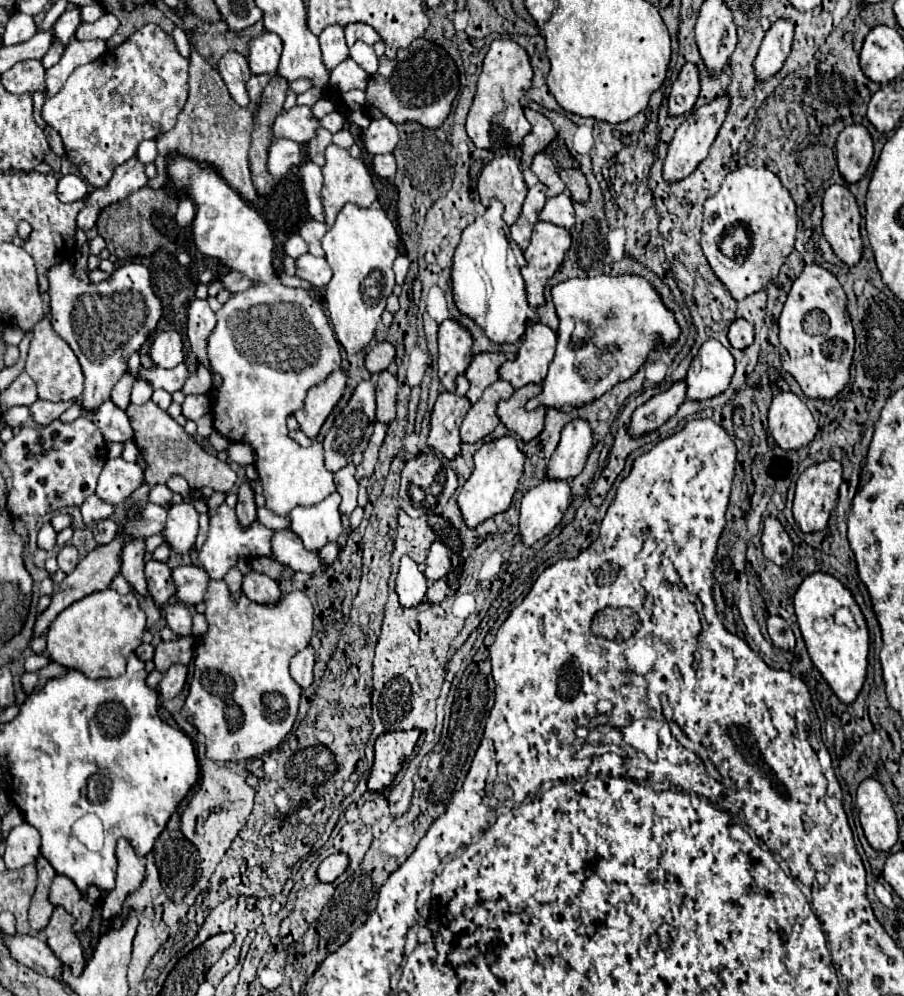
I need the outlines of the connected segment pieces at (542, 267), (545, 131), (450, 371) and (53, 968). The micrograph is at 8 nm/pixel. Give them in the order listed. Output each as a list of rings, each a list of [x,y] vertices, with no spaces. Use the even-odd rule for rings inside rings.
[[[538,222],[534,226],[528,248],[524,250],[526,266],[522,276],[526,282],[526,298],[532,308],[544,304],[546,282],[554,276],[570,248],[570,234],[562,226]]]
[[[524,108],[524,116],[532,126],[532,132],[522,140],[522,162],[520,168],[530,168],[532,158],[542,152],[554,138],[556,138],[556,130],[552,126],[552,122],[542,116],[540,112],[534,112],[530,108]]]
[[[444,320],[438,330],[438,378],[446,392],[456,390],[454,378],[464,374],[472,360],[472,336],[454,320]]]
[[[4,934],[4,944],[16,962],[36,970],[38,974],[60,978],[62,962],[52,954],[48,944],[42,942],[40,938],[30,934],[12,934],[12,936]]]

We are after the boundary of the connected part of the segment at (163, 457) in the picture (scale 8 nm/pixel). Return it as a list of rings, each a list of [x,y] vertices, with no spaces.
[[[146,402],[142,406],[130,404],[128,420],[134,430],[134,442],[140,448],[144,460],[146,460],[146,484],[166,484],[170,476],[184,476],[190,488],[204,488],[212,486],[216,492],[230,492],[236,482],[236,472],[228,466],[228,462],[218,460],[216,456],[208,454],[202,446],[198,446],[184,428],[170,418],[168,412],[160,410],[154,402]]]

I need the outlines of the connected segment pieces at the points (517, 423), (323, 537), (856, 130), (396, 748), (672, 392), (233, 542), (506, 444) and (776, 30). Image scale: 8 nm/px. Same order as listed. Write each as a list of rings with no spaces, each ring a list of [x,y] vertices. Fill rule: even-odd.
[[[528,384],[518,388],[508,400],[500,400],[498,402],[498,418],[502,420],[502,424],[512,430],[514,434],[518,434],[522,438],[522,442],[530,442],[532,438],[536,438],[542,428],[544,428],[544,414],[546,408],[538,406],[536,410],[526,410],[526,402],[536,396],[538,392],[542,392],[540,384]]]
[[[334,492],[316,506],[298,506],[290,512],[290,530],[296,536],[300,536],[302,544],[308,552],[318,552],[322,546],[326,546],[328,542],[336,542],[336,538],[340,536],[342,524],[340,524],[338,506],[340,506],[340,494]]]
[[[862,124],[848,126],[836,140],[836,160],[842,178],[856,184],[866,174],[872,162],[872,138]]]
[[[384,732],[376,738],[374,766],[368,778],[368,790],[378,792],[392,784],[394,776],[400,772],[402,762],[412,754],[420,732]]]
[[[678,380],[666,392],[652,396],[646,404],[636,408],[632,422],[630,422],[630,434],[642,436],[646,432],[656,430],[670,416],[676,414],[678,406],[684,402],[684,398],[686,398],[686,380]]]
[[[220,504],[220,508],[216,510],[216,514],[210,518],[210,530],[206,536],[206,542],[200,550],[200,558],[202,558],[202,566],[208,572],[208,576],[212,580],[220,580],[224,578],[224,574],[236,566],[238,558],[256,558],[256,556],[270,556],[270,538],[272,538],[272,530],[262,526],[260,522],[254,524],[248,530],[242,530],[236,518],[234,508],[230,508],[228,504]]]
[[[512,436],[496,438],[488,444],[482,444],[480,450],[474,454],[474,470],[472,476],[466,480],[462,492],[458,494],[458,506],[462,518],[468,528],[476,528],[480,522],[506,512],[512,504],[512,496],[518,488],[518,480],[524,472],[524,454],[518,450],[516,440]]]
[[[778,20],[764,36],[758,56],[754,60],[754,76],[758,82],[770,80],[786,62],[790,44],[794,38],[794,26],[788,20]]]

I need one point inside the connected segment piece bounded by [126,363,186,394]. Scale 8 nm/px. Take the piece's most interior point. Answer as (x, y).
(172, 380)

